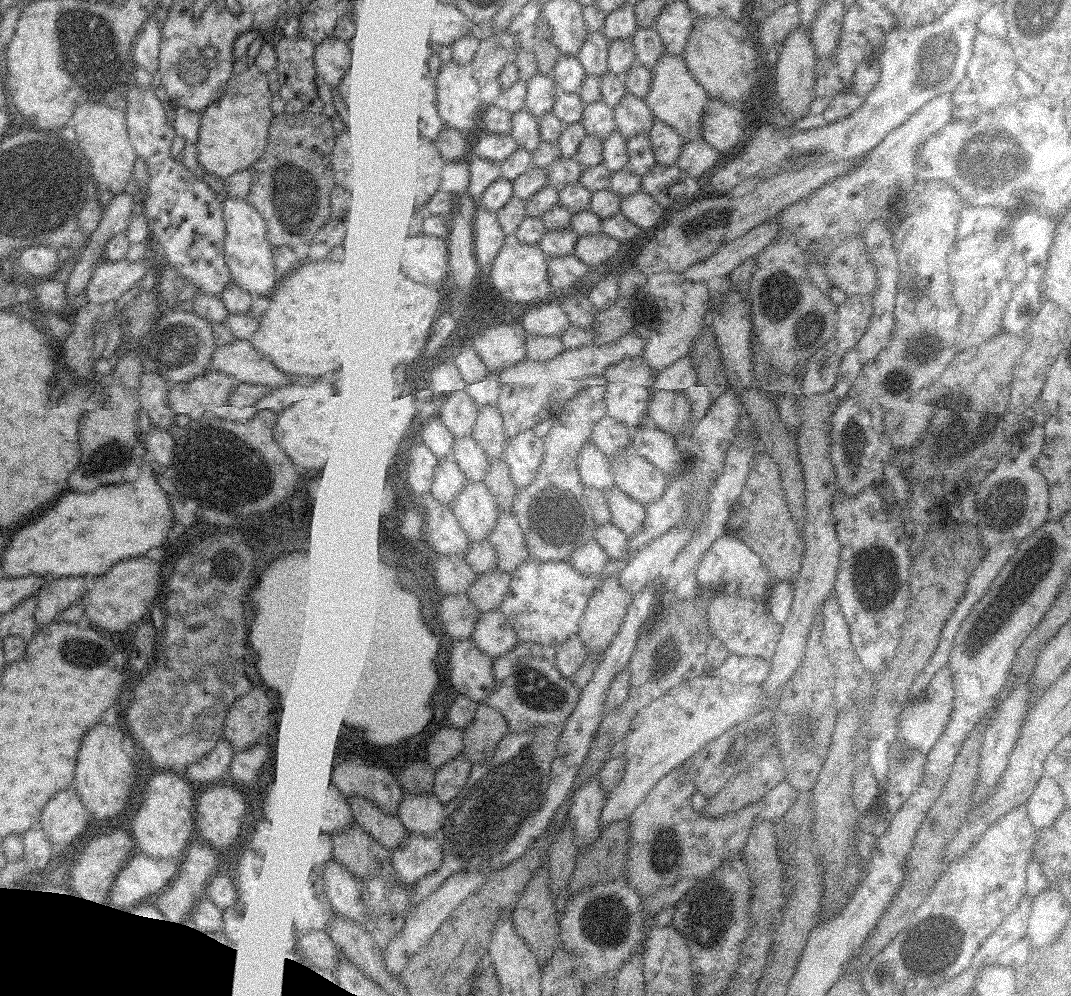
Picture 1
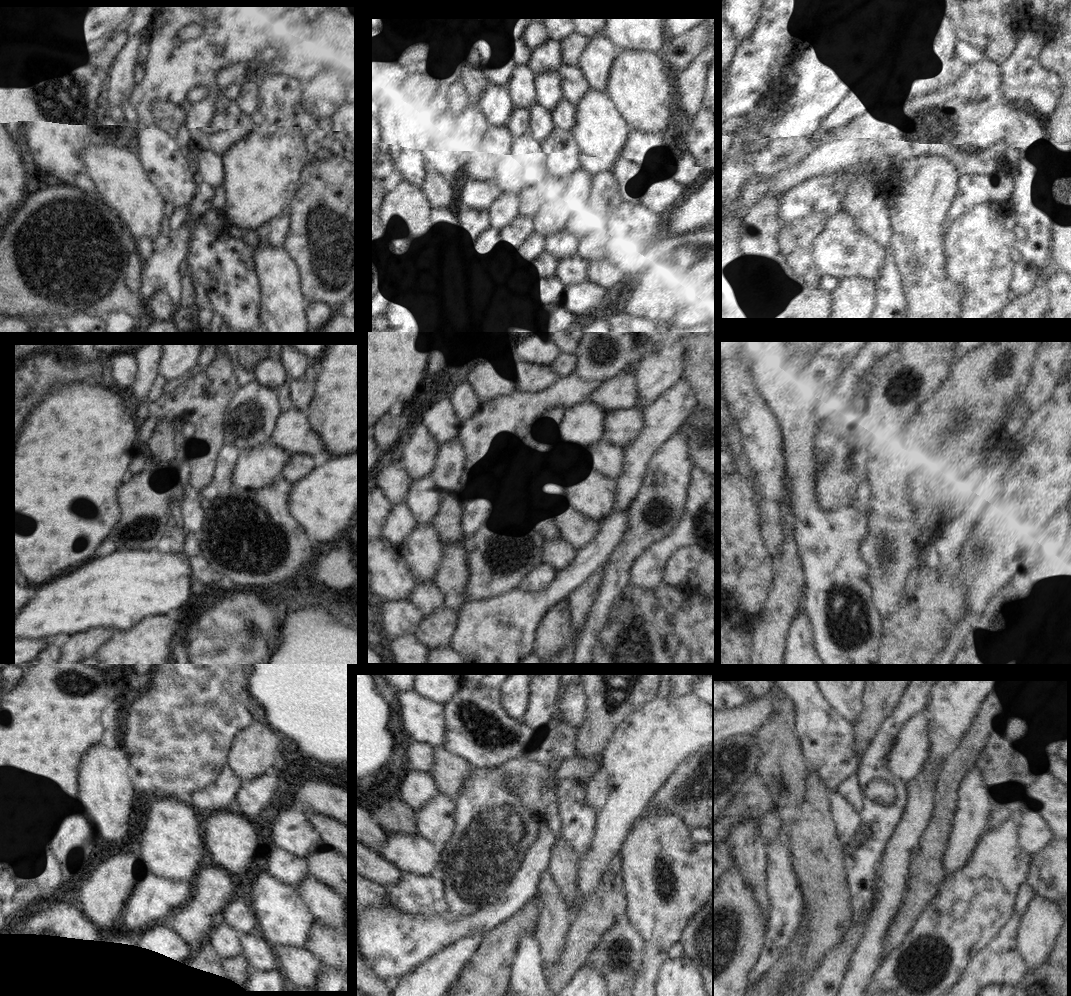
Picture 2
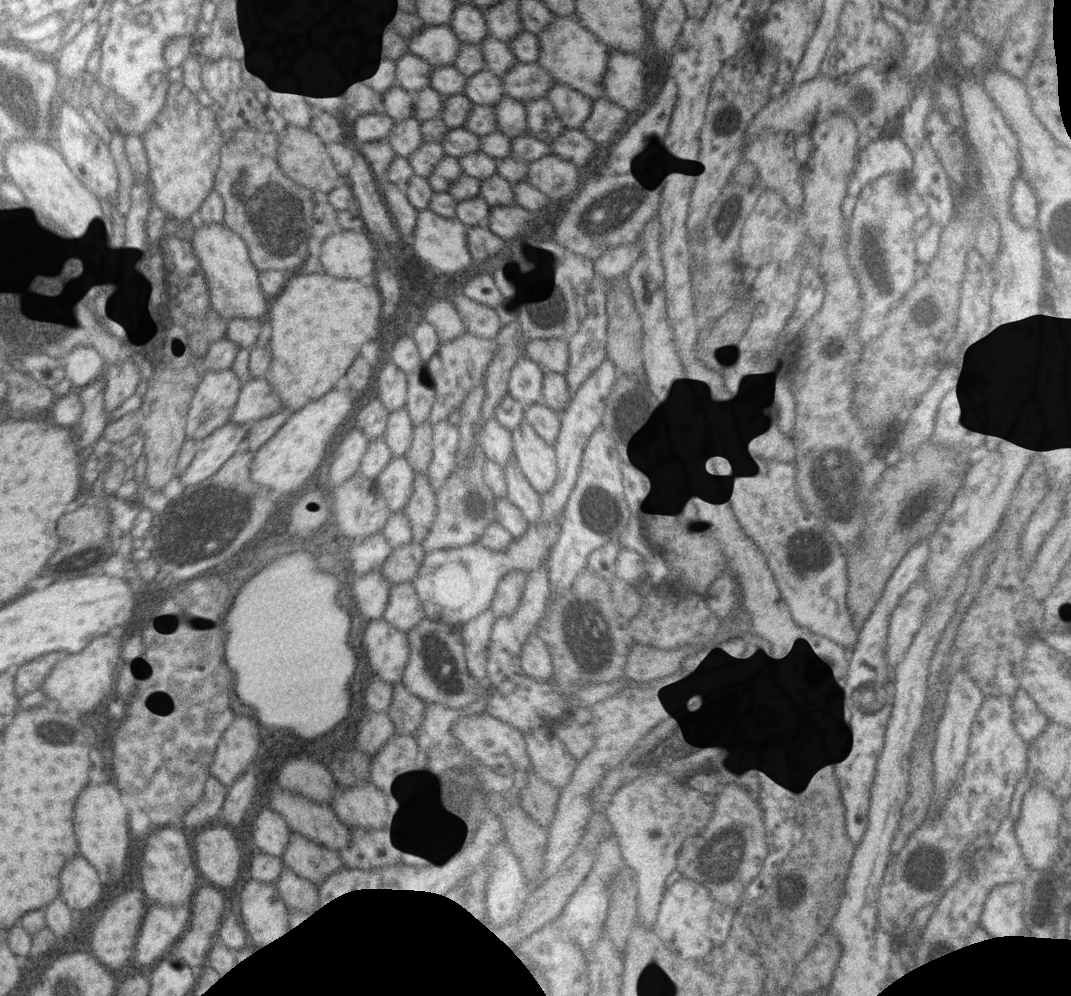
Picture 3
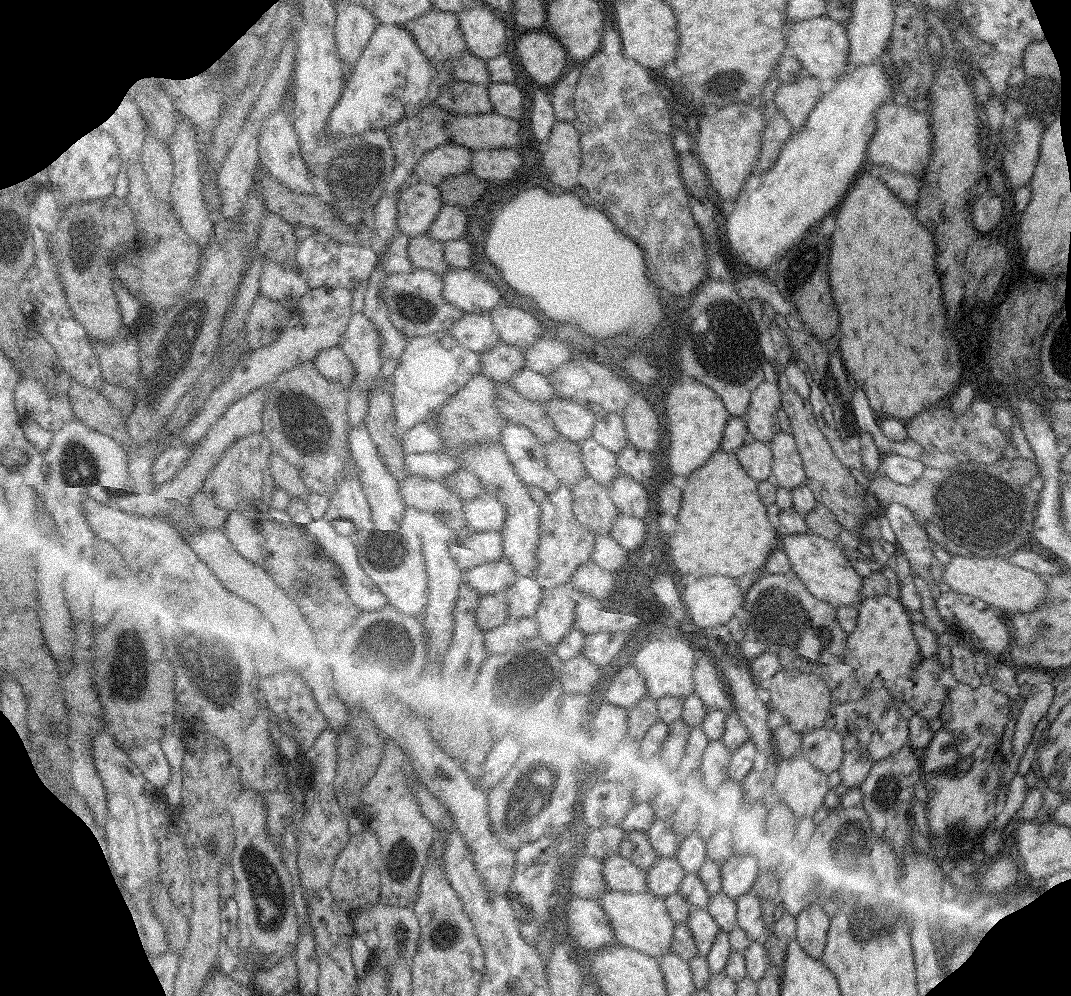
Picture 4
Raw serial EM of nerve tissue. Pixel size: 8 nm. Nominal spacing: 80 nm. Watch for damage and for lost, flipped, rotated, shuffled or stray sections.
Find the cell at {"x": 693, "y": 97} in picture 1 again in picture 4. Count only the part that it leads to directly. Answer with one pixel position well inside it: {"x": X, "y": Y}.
{"x": 640, "y": 922}

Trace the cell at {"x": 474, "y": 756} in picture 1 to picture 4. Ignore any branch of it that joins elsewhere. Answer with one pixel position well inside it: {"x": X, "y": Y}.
{"x": 426, "y": 254}

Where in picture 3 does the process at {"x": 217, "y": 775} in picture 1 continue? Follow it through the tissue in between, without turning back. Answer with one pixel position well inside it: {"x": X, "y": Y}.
{"x": 207, "y": 811}

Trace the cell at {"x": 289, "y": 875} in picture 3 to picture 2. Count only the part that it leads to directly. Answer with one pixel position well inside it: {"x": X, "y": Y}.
{"x": 327, "y": 906}

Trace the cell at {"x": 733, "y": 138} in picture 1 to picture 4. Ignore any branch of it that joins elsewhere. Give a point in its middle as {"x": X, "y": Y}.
{"x": 589, "y": 927}

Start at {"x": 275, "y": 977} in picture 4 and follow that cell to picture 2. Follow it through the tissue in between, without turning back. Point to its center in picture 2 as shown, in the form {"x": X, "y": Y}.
{"x": 973, "y": 190}

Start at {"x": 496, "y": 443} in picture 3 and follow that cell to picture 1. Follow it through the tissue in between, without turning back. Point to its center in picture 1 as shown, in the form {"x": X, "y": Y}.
{"x": 595, "y": 470}

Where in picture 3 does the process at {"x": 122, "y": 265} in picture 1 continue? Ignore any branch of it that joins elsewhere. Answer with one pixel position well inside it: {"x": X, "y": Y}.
{"x": 122, "y": 379}

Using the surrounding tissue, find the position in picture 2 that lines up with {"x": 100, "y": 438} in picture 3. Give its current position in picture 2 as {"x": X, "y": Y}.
{"x": 147, "y": 408}

